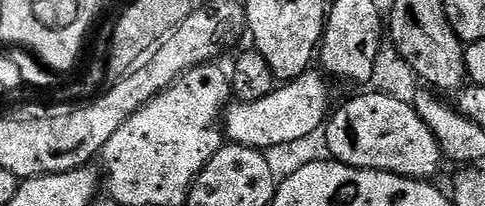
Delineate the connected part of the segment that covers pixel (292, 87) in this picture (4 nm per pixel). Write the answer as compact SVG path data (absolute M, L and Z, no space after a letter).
M309 70L297 80L281 83L275 92L266 94L266 98L258 98L258 102L242 100L229 103L222 115L223 135L231 143L261 150L296 144L316 131L317 135L325 127L330 115L327 82L319 71Z

